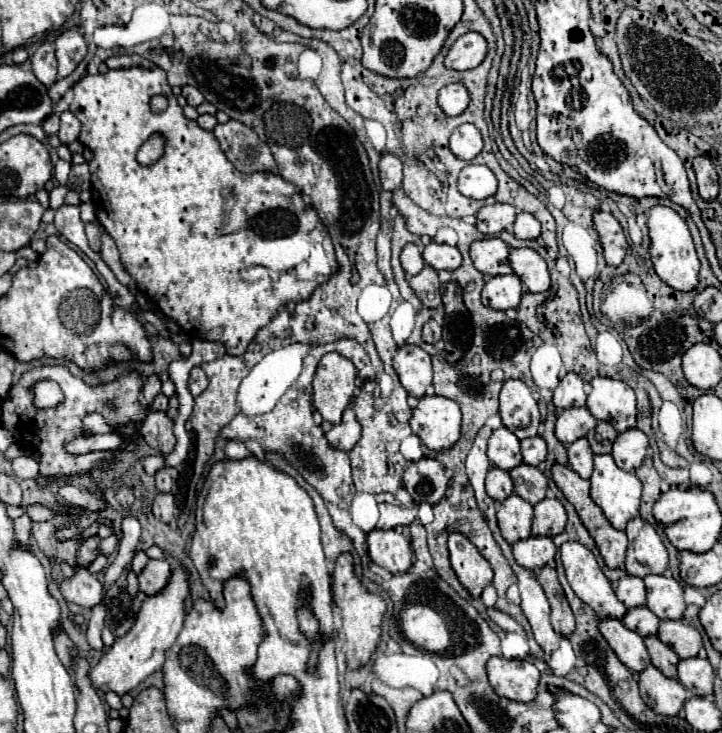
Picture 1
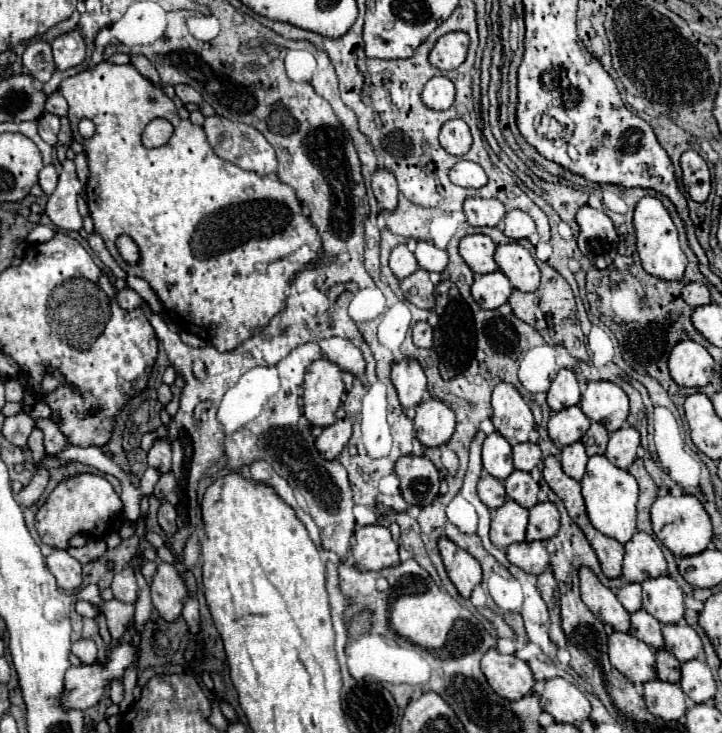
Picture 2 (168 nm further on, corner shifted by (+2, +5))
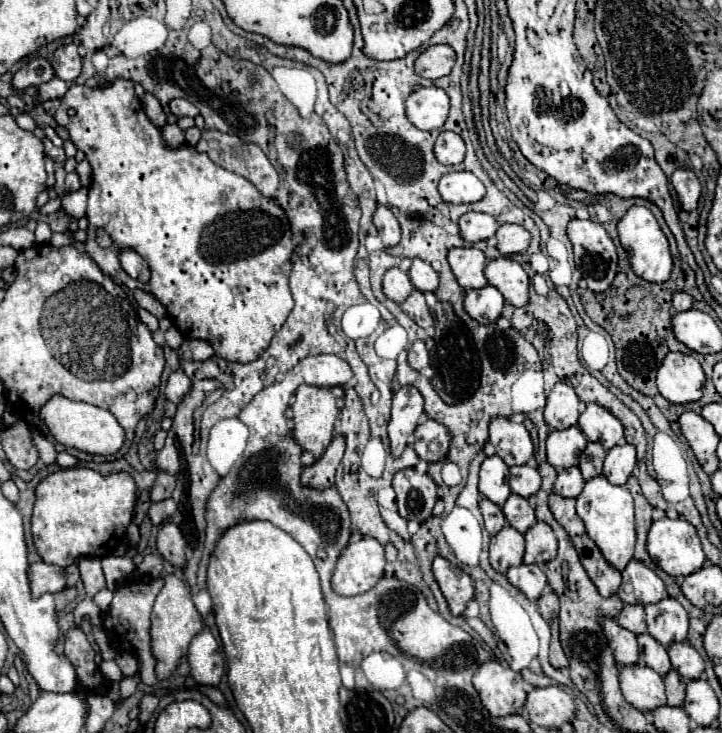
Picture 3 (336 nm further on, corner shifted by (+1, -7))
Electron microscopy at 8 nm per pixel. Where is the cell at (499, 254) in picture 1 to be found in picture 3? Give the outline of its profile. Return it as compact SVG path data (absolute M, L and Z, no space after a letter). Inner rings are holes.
M451 248L447 254L447 262L459 282L461 288L483 288L487 286L483 268L485 268L485 254L477 248Z

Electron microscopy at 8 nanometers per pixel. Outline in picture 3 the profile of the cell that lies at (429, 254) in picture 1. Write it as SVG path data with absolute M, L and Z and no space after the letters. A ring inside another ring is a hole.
M413 258L413 264L409 268L411 284L421 292L435 292L439 286L439 274L431 268L429 262L423 262L421 258Z

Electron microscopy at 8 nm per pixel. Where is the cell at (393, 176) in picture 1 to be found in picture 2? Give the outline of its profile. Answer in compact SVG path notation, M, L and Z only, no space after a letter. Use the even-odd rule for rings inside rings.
M378 168L372 176L372 190L384 210L394 210L398 204L398 184L390 170Z

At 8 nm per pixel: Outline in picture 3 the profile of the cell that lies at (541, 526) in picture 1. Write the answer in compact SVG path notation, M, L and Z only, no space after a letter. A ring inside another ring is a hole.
M537 522L525 534L523 564L545 564L557 556L557 538L549 524Z

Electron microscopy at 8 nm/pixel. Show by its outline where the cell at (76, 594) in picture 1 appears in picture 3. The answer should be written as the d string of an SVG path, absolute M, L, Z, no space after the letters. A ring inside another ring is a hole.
M45 562L29 564L29 584L31 584L31 596L39 598L43 594L55 594L65 590L65 576L59 566L51 566Z

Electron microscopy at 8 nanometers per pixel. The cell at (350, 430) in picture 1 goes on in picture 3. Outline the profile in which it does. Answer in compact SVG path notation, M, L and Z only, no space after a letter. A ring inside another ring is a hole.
M337 436L331 446L325 450L325 454L311 466L307 466L301 472L301 484L307 484L309 488L329 488L333 486L335 480L335 470L343 458L343 450L345 450L345 440L343 436Z

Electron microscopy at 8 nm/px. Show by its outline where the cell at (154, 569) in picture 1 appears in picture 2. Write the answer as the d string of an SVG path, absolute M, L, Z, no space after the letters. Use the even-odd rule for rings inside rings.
M158 564L156 574L150 582L150 594L154 608L164 620L176 620L180 616L186 598L186 586L178 576L174 564Z

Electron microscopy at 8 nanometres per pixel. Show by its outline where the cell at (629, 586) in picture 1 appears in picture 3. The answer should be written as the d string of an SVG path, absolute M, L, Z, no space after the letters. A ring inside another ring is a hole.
M625 604L621 614L617 616L617 624L633 634L643 634L647 630L645 626L645 612L641 604Z

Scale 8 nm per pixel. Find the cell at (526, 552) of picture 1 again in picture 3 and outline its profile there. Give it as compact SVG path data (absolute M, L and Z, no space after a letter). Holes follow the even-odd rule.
M521 564L521 566L513 566L507 570L507 580L521 590L531 602L537 602L539 596L543 594L545 586L547 586L547 578L543 574L543 570L537 564Z

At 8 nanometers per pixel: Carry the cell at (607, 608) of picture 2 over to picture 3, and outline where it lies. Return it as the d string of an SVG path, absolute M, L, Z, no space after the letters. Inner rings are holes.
M601 618L601 626L603 626L605 636L609 640L609 648L615 654L615 662L619 666L631 666L631 664L639 664L641 662L637 638L635 638L633 632L621 628L611 618Z

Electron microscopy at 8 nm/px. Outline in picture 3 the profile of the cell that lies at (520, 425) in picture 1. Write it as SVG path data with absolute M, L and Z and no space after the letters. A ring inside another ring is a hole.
M495 418L489 424L489 442L509 468L523 466L533 456L533 442L527 428L509 418Z

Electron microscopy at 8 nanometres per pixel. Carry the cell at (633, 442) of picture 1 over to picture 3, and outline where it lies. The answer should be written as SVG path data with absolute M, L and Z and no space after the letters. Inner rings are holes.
M623 442L623 444L617 444L615 448L611 448L607 452L607 458L605 458L605 464L603 464L603 476L611 482L611 484L617 484L617 486L623 486L633 468L635 468L635 446Z

